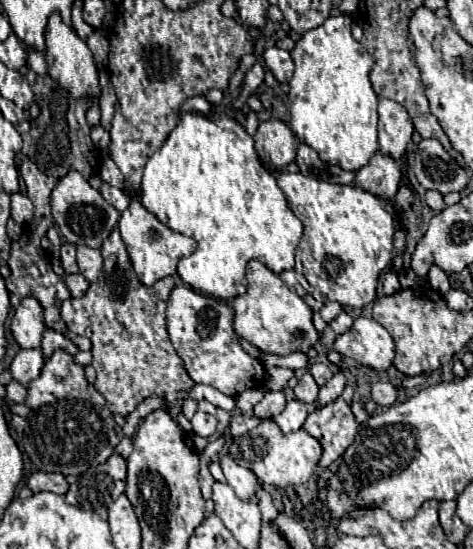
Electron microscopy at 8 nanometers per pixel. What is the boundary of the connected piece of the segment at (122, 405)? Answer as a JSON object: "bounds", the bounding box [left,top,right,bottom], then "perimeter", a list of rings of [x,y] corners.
{"bounds":[61,229,193,415],"perimeter":[[[117,229],[103,241],[101,253],[105,263],[99,279],[89,287],[83,299],[67,299],[61,305],[61,317],[69,331],[85,335],[93,343],[91,365],[97,369],[95,389],[103,393],[109,409],[119,415],[133,413],[137,405],[151,395],[165,397],[171,413],[179,413],[181,403],[187,397],[185,391],[193,381],[175,353],[165,325],[165,307],[169,293],[175,287],[175,279],[165,277],[153,287],[145,287],[133,271]]]}

